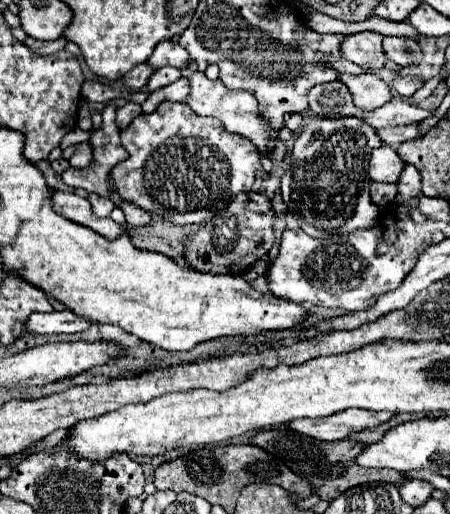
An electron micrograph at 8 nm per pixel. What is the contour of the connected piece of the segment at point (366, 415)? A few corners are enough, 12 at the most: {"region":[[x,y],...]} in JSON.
{"region":[[341,411],[287,427],[321,441],[347,439],[389,421],[387,411]]}

